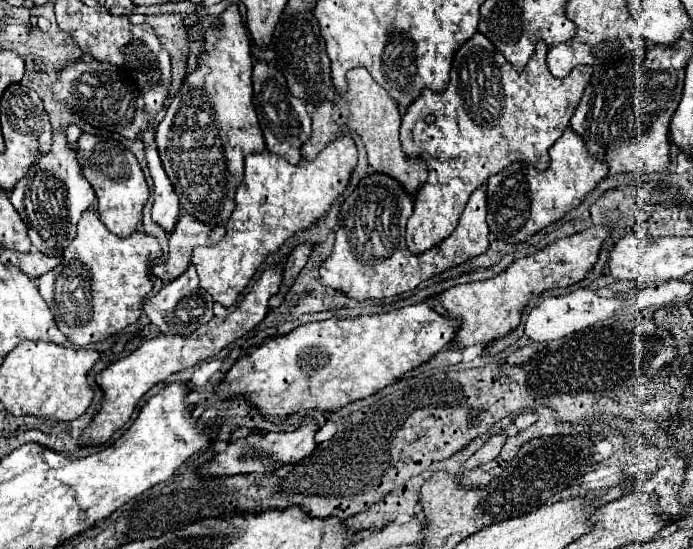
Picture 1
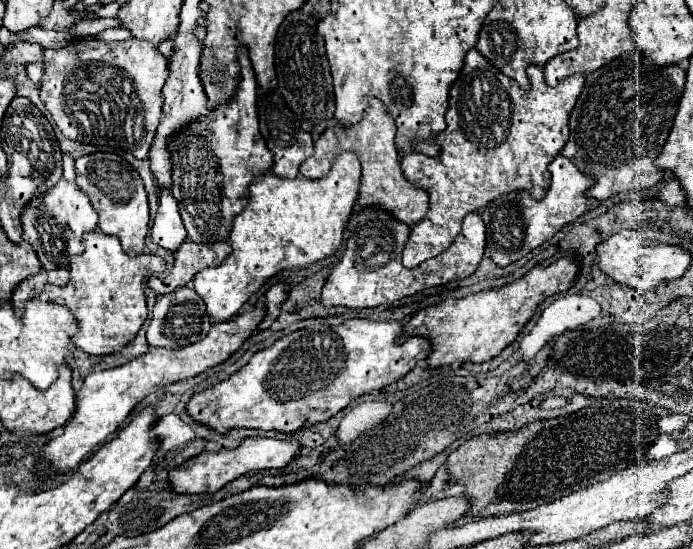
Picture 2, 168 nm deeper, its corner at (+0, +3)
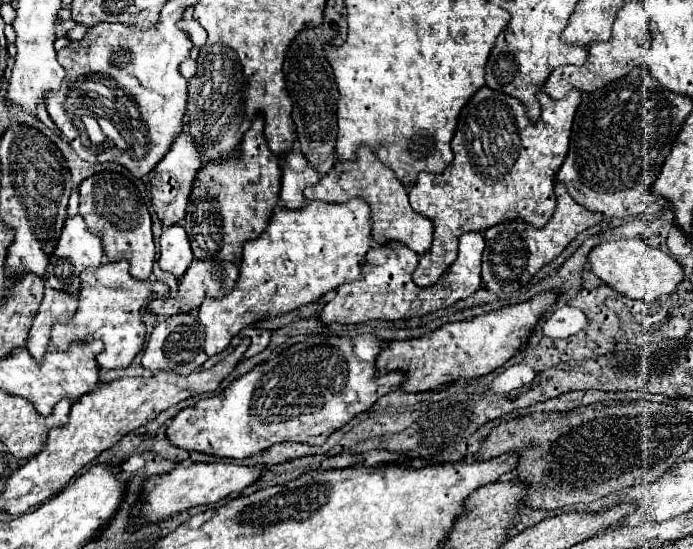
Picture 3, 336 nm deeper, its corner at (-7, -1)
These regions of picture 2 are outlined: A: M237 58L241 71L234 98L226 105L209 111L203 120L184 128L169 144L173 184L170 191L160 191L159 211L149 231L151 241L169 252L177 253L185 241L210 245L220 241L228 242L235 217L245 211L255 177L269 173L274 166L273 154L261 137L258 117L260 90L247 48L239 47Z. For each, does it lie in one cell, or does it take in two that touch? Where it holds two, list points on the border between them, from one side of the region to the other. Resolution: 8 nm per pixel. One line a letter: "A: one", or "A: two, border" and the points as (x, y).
A: two, border (170, 191), (178, 207), (188, 240)

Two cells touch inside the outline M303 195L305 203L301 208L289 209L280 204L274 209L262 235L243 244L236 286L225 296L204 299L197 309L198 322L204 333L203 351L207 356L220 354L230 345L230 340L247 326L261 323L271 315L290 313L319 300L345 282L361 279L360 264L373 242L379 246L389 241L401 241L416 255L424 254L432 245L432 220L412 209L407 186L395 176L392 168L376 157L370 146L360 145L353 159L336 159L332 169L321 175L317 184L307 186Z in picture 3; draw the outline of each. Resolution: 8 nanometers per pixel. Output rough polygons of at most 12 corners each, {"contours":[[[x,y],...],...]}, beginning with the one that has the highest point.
{"contours":[[[370,146],[336,159],[305,201],[369,205],[372,242],[416,255],[434,224]],[[280,204],[236,286],[197,309],[203,351],[361,279],[369,205]]]}

